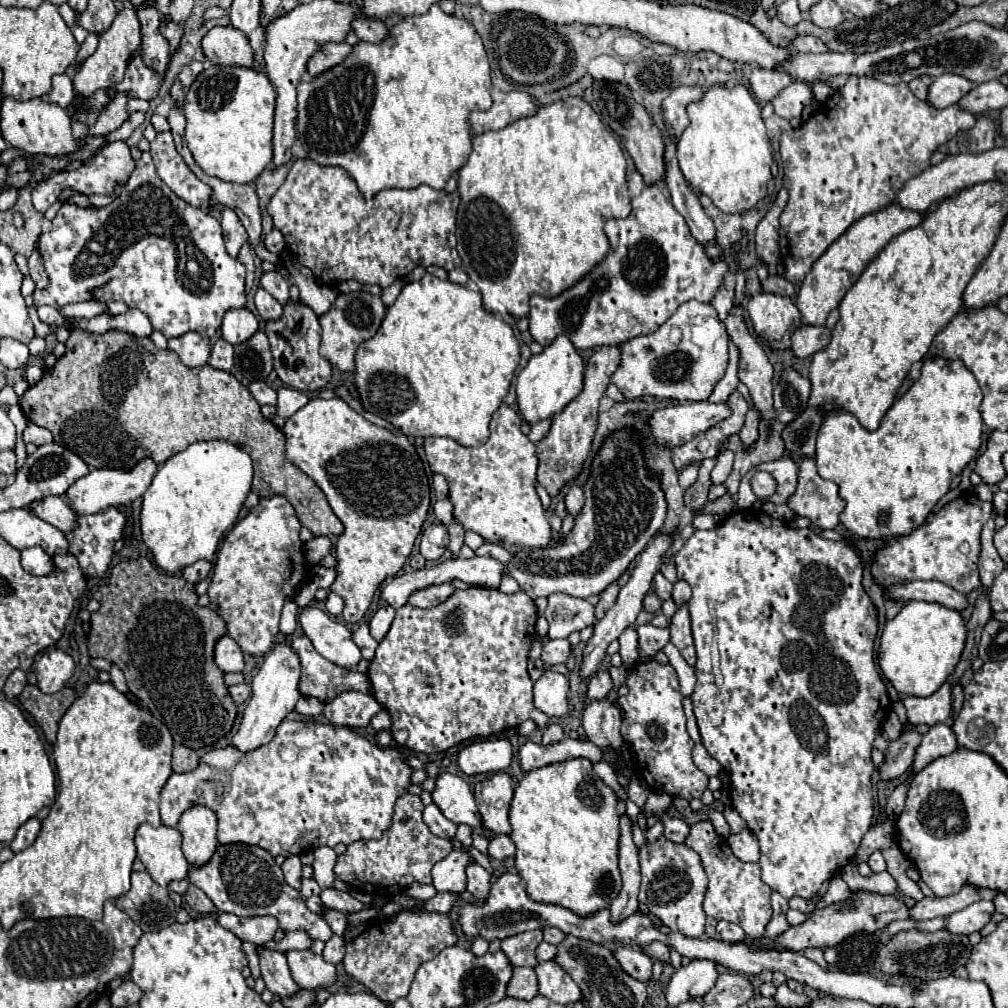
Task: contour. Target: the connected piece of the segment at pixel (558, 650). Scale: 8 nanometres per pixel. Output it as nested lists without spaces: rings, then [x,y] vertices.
[[[549,640],[547,644],[543,644],[543,652],[541,652],[541,660],[545,662],[545,666],[553,666],[553,664],[565,664],[567,658],[571,654],[571,644],[569,640]]]

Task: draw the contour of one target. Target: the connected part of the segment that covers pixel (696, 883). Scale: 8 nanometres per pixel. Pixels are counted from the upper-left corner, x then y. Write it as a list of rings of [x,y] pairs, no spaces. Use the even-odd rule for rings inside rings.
[[[659,836],[655,842],[645,842],[639,848],[641,858],[641,892],[639,902],[645,904],[651,914],[667,922],[671,930],[679,930],[685,936],[701,938],[705,934],[705,912],[703,898],[707,890],[707,876],[701,866],[699,856],[685,844],[675,844],[665,836]]]

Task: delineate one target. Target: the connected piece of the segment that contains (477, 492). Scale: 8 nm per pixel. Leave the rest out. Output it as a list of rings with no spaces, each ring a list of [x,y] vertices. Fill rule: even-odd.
[[[501,404],[491,418],[491,436],[485,444],[465,448],[451,438],[425,438],[423,448],[431,472],[447,478],[453,518],[465,530],[473,530],[487,542],[503,546],[545,548],[551,542],[551,526],[535,490],[539,460],[535,444],[529,442],[519,426],[521,414]]]

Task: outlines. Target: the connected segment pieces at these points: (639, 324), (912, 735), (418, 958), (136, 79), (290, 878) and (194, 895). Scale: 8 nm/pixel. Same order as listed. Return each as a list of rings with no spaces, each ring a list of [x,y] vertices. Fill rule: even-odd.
[[[657,184],[645,186],[643,192],[631,200],[631,204],[633,210],[627,218],[613,218],[605,222],[605,234],[611,242],[611,252],[599,266],[595,266],[581,282],[557,298],[531,296],[529,332],[541,346],[549,346],[561,334],[565,334],[577,350],[621,346],[631,338],[655,332],[687,300],[709,304],[715,292],[723,286],[723,278],[729,272],[727,262],[723,258],[713,260],[705,254],[705,246],[695,240],[683,216],[675,210]]]
[[[909,730],[907,734],[903,734],[901,738],[897,738],[889,744],[887,758],[885,758],[881,772],[879,772],[883,780],[893,780],[893,778],[907,774],[909,766],[913,764],[913,754],[915,754],[917,746],[921,744],[921,738],[923,736],[919,732]]]
[[[403,910],[395,920],[375,918],[353,930],[345,930],[345,942],[347,954],[343,964],[347,974],[353,980],[359,980],[385,1004],[393,1004],[407,996],[415,970],[423,962],[435,958],[443,948],[453,946],[457,936],[453,934],[447,914],[407,914],[407,910]]]
[[[139,54],[133,56],[125,70],[125,78],[119,86],[115,86],[115,92],[129,92],[129,96],[137,96],[143,100],[151,100],[157,96],[157,90],[161,86],[163,78],[155,74],[151,68],[143,64]]]
[[[289,856],[283,864],[281,864],[281,870],[285,874],[285,882],[295,888],[295,890],[301,890],[301,860],[299,856]]]
[[[189,884],[189,890],[187,890],[187,894],[183,898],[189,904],[189,908],[193,908],[199,914],[207,916],[207,914],[215,914],[215,910],[217,910],[213,906],[213,902],[207,898],[207,894],[203,890],[199,890],[197,886],[193,886],[193,884]]]

